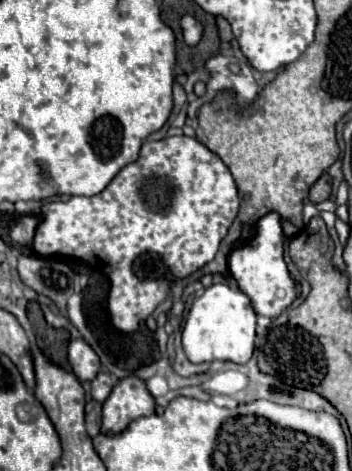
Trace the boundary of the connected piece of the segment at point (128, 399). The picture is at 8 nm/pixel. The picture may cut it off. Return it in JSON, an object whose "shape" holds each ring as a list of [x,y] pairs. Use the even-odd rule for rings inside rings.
{"shape":[[[126,377],[118,381],[108,399],[102,405],[102,427],[106,435],[116,435],[128,427],[130,421],[152,415],[156,409],[154,397],[148,393],[146,383],[138,377]]]}

